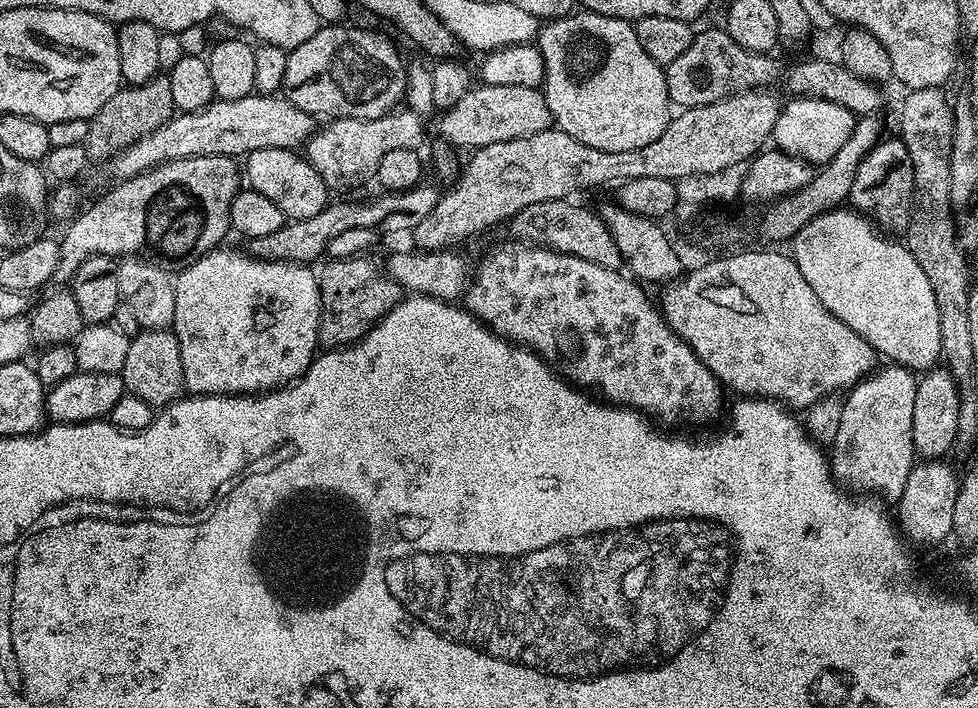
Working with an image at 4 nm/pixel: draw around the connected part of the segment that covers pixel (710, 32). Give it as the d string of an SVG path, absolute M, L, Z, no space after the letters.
M710 28L693 37L689 50L674 62L665 65L668 96L675 107L685 109L704 107L731 94L750 89L771 87L780 76L782 68L773 55L746 50L725 29Z

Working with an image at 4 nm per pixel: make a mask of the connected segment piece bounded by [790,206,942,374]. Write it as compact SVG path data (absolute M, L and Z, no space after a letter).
M841 206L811 220L791 241L790 255L834 318L846 322L881 357L889 356L893 365L923 374L942 360L938 305L914 254L899 239L886 237L867 216Z

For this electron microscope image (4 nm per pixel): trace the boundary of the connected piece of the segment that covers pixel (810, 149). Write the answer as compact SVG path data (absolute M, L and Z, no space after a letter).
M801 96L790 100L792 101L790 101L789 104L788 102L785 103L780 109L777 124L774 126L770 137L771 143L775 145L779 151L790 154L799 160L805 160L809 166L823 166L830 163L834 158L834 154L838 154L838 150L842 150L842 146L845 145L846 140L850 138L856 126L858 116L844 105L835 104L832 101L823 99L816 99L812 96Z

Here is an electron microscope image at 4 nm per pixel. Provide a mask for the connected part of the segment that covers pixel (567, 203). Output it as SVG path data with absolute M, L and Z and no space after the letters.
M562 199L535 203L526 206L510 220L512 232L517 241L527 242L532 246L552 248L555 252L565 252L571 256L582 258L586 262L594 262L598 266L619 269L622 264L620 250L606 222L595 211L583 208L580 204L571 204L571 199Z

